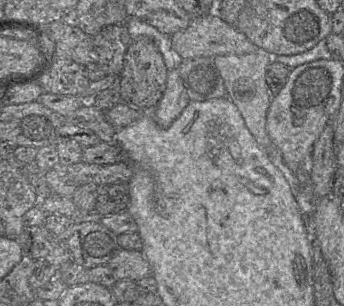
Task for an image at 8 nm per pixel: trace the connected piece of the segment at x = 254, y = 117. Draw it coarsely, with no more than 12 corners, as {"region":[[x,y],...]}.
{"region":[[266,51],[212,58],[227,98],[268,156]]}

